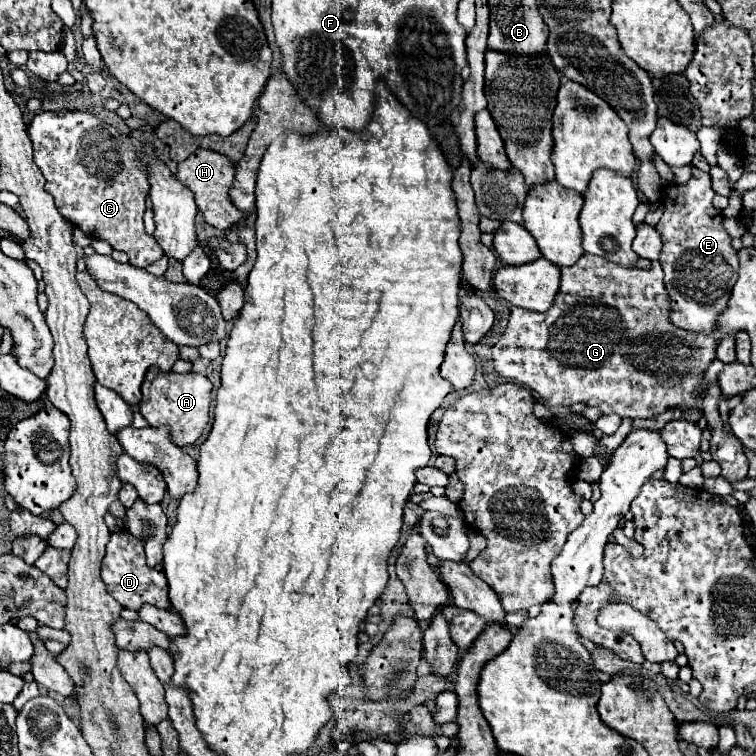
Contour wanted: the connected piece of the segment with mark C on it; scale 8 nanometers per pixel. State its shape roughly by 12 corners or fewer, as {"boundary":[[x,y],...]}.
{"boundary":[[86,111],[36,113],[28,137],[70,223],[130,263],[144,231],[142,143]]}

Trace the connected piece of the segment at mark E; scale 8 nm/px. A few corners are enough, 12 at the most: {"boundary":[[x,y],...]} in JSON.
{"boundary":[[710,175],[666,185],[658,261],[684,331],[716,331],[738,253]]}

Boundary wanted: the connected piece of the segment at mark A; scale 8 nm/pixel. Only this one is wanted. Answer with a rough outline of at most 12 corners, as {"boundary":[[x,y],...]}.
{"boundary":[[150,367],[140,413],[178,447],[208,425],[212,383]]}

